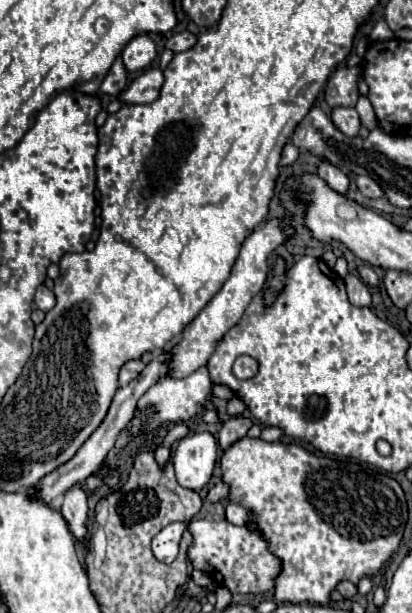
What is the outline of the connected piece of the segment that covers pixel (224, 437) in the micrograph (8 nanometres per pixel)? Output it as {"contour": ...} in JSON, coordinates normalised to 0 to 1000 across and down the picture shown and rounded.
{"contour":[[[553,682],[529,705],[529,728],[539,734],[558,731],[568,721],[578,721],[583,715],[597,711],[607,695],[612,695],[612,688],[597,682]]]}

